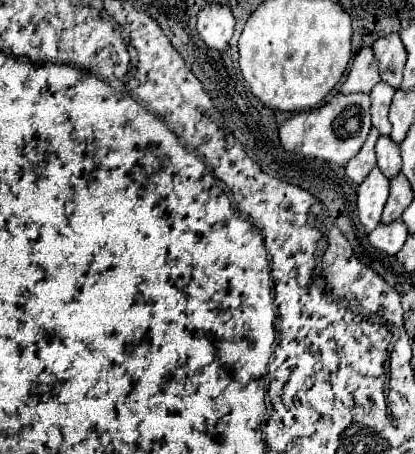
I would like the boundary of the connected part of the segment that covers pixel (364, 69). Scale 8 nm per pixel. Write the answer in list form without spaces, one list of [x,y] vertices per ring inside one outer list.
[[[362,48],[354,62],[352,68],[348,72],[346,82],[342,84],[340,92],[342,94],[352,94],[352,92],[364,92],[370,94],[370,90],[374,88],[374,84],[380,82],[380,74],[378,74],[378,60],[372,54],[372,48]]]

